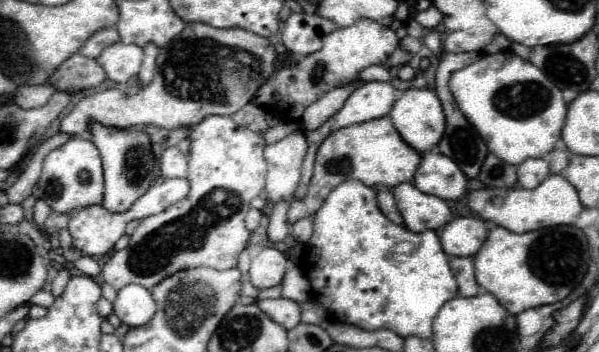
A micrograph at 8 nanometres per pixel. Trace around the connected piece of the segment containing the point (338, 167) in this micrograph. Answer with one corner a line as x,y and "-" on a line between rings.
380,117
374,121
350,125
344,129
338,129
326,137
326,141
320,145
314,165
314,175
308,187
308,193
304,199
294,199
288,211
290,223
296,223
302,217
312,217
328,197
328,193
346,179
358,179
368,187
396,187
404,181
412,181
414,173
418,169
420,153
412,149
400,133
394,129
390,117

